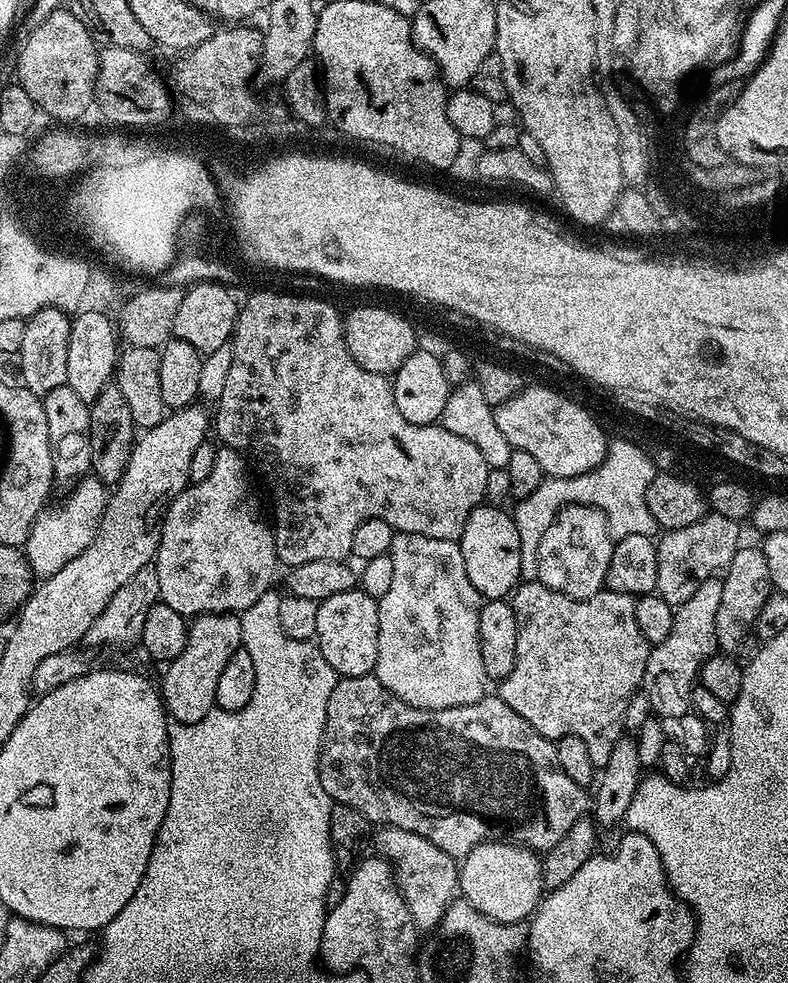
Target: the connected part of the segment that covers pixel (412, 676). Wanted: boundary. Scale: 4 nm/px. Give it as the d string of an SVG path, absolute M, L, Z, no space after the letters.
M398 534L390 553L394 578L390 591L378 601L378 658L374 674L402 702L419 708L457 708L486 695L482 646L478 642L478 614L482 598L466 575L459 543L425 536Z

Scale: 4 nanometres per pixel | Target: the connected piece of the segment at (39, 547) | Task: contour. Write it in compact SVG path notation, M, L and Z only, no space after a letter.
M84 478L72 489L73 492L57 508L37 516L28 531L28 540L23 544L22 551L28 557L28 565L33 573L51 574L62 570L70 558L78 558L78 554L82 554L82 550L94 542L94 534L108 504L106 485L95 478Z

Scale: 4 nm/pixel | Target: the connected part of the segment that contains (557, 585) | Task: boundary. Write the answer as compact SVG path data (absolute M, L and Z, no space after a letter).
M568 504L556 515L554 522L550 522L546 534L542 534L534 565L535 579L550 590L558 590L558 594L566 594L575 600L594 598L594 594L605 591L604 579L610 566L613 543L614 538L608 532L608 523L599 508L593 508L591 504Z

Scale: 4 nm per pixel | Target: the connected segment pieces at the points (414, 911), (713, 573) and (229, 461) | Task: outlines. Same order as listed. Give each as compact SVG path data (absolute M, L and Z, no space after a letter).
M381 827L375 833L374 848L383 859L392 865L396 877L396 889L402 894L412 915L412 923L417 929L435 929L442 914L447 910L458 892L458 864L453 857L446 855L441 848L434 846L426 838L408 830Z
M709 511L698 522L690 522L690 526L667 529L656 540L658 554L658 582L655 595L661 596L665 602L679 606L688 601L702 586L702 582L719 577L730 566L730 558L742 546L740 540L741 525L730 518L722 518L722 514Z
M221 447L214 458L210 478L188 487L167 505L160 526L160 545L156 551L154 569L158 578L159 599L170 610L178 610L185 618L195 618L205 612L244 612L262 594L273 587L272 575L278 569L276 543L267 519L260 517L260 508L252 497L247 476L250 468L245 457L232 448Z

